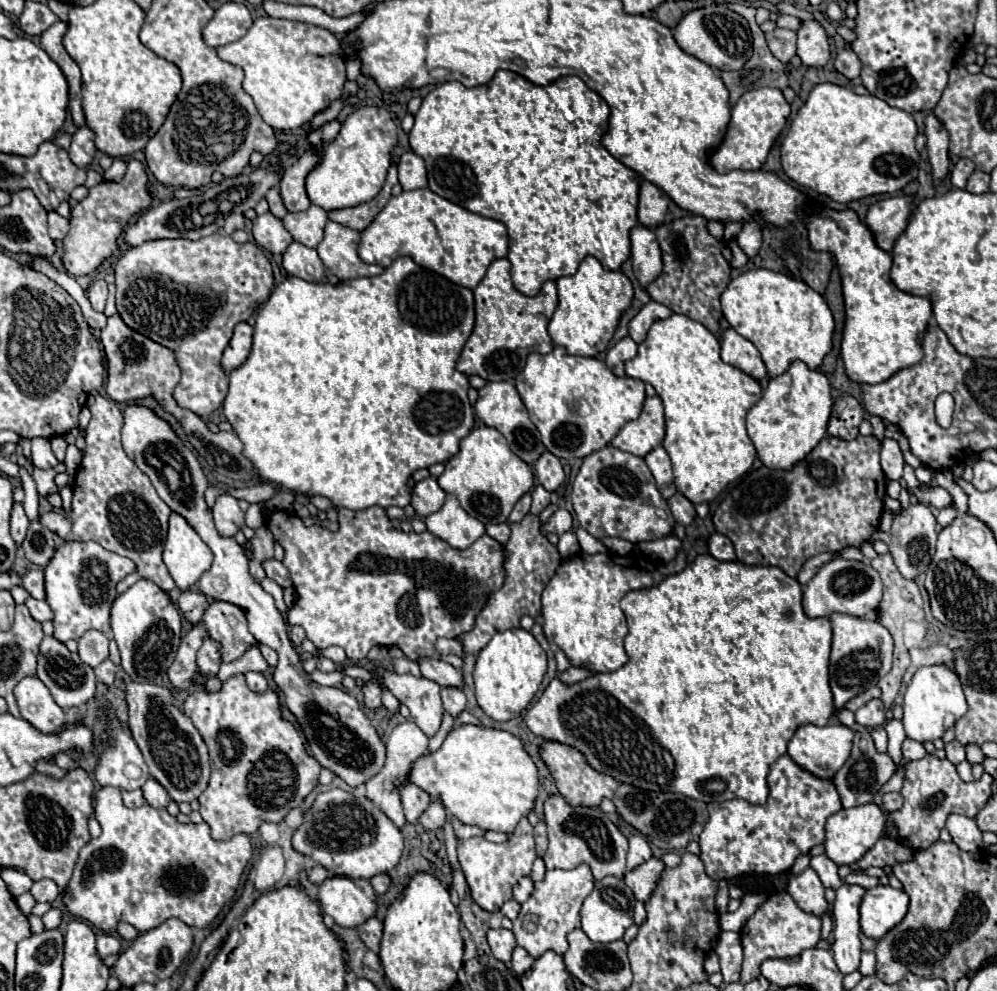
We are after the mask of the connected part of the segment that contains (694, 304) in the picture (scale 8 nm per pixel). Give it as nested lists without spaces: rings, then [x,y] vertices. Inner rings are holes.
[[[688,214],[656,228],[656,238],[662,248],[662,272],[646,286],[648,296],[668,306],[672,312],[686,314],[702,322],[712,334],[720,338],[720,294],[730,282],[730,264],[722,256],[722,244],[708,232],[708,220]]]

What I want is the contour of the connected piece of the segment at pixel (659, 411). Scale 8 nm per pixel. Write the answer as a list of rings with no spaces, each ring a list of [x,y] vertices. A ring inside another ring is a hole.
[[[658,396],[646,398],[644,408],[636,420],[630,420],[612,438],[610,446],[644,458],[664,440],[664,406]]]

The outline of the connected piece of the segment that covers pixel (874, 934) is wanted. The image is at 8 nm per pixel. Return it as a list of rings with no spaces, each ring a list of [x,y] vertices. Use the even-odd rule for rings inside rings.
[[[876,886],[866,892],[860,904],[860,928],[862,934],[880,940],[888,930],[892,930],[908,910],[908,896],[904,890],[894,890],[890,886]]]

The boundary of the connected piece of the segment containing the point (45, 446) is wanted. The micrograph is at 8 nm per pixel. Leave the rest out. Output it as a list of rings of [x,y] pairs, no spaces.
[[[32,438],[32,462],[36,468],[54,468],[58,464],[56,456],[52,454],[50,440],[46,438]]]

